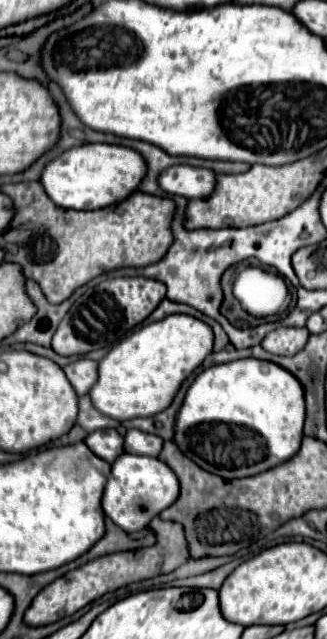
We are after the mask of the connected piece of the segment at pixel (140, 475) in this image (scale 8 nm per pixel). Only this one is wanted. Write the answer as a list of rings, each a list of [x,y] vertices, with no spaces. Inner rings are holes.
[[[124,453],[112,463],[112,473],[108,477],[102,507],[104,513],[124,531],[134,533],[148,527],[148,523],[166,507],[170,507],[178,499],[180,487],[174,471],[156,457],[130,455]]]

